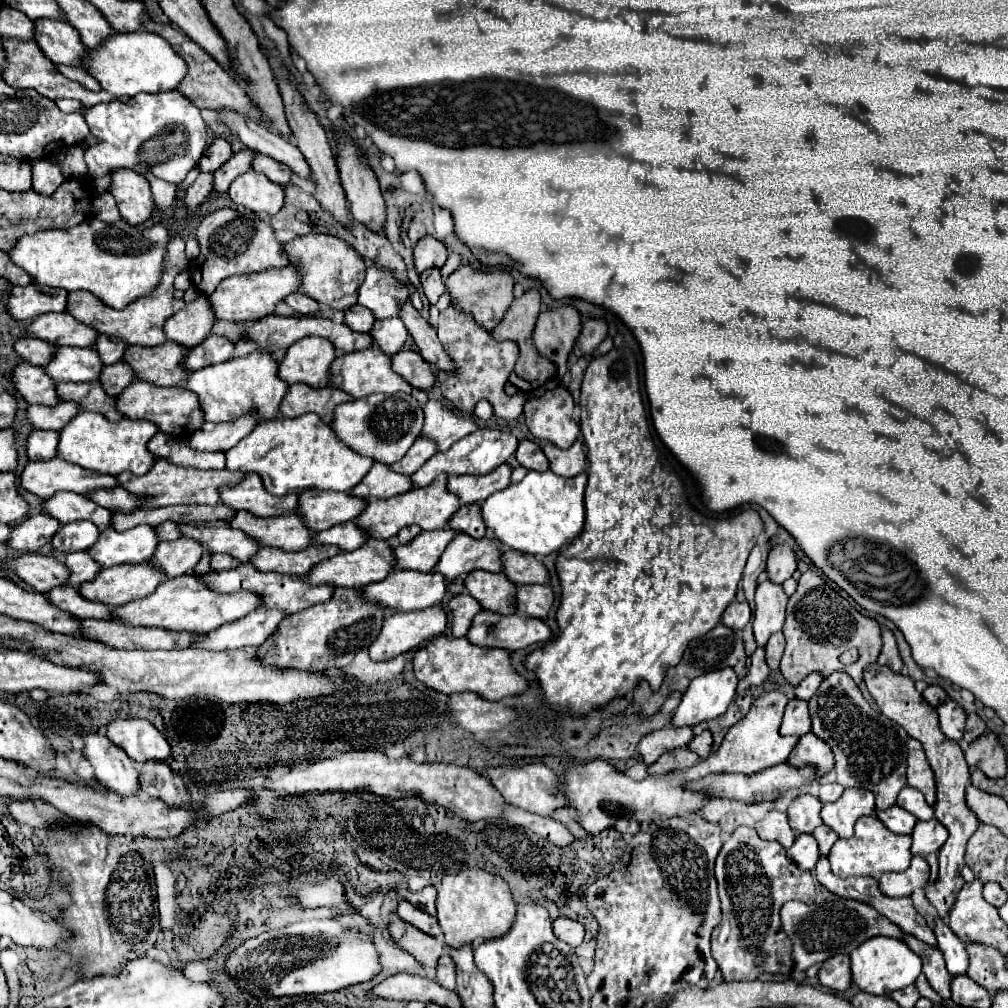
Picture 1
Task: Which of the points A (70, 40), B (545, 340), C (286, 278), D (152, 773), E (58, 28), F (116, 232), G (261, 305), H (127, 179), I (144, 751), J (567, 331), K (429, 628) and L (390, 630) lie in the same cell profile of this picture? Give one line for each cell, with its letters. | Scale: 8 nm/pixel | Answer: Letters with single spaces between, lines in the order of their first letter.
A E
B J
C G
D
F
H
I
K L

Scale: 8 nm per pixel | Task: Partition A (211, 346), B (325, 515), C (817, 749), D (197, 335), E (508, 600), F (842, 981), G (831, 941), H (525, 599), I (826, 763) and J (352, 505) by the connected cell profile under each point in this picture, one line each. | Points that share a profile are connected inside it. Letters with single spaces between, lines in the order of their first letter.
A
B J
C I
D
E
F
G
H

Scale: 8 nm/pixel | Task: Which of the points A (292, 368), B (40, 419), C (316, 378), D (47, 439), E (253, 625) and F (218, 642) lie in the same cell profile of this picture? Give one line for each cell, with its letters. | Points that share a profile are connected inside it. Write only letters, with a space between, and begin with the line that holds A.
A C
B
D
E F

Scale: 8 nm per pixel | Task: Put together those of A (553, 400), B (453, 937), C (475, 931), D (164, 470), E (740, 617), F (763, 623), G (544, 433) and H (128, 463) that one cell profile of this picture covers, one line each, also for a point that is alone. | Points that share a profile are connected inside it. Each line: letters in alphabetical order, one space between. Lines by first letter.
A G
B C
D
E
F
H

